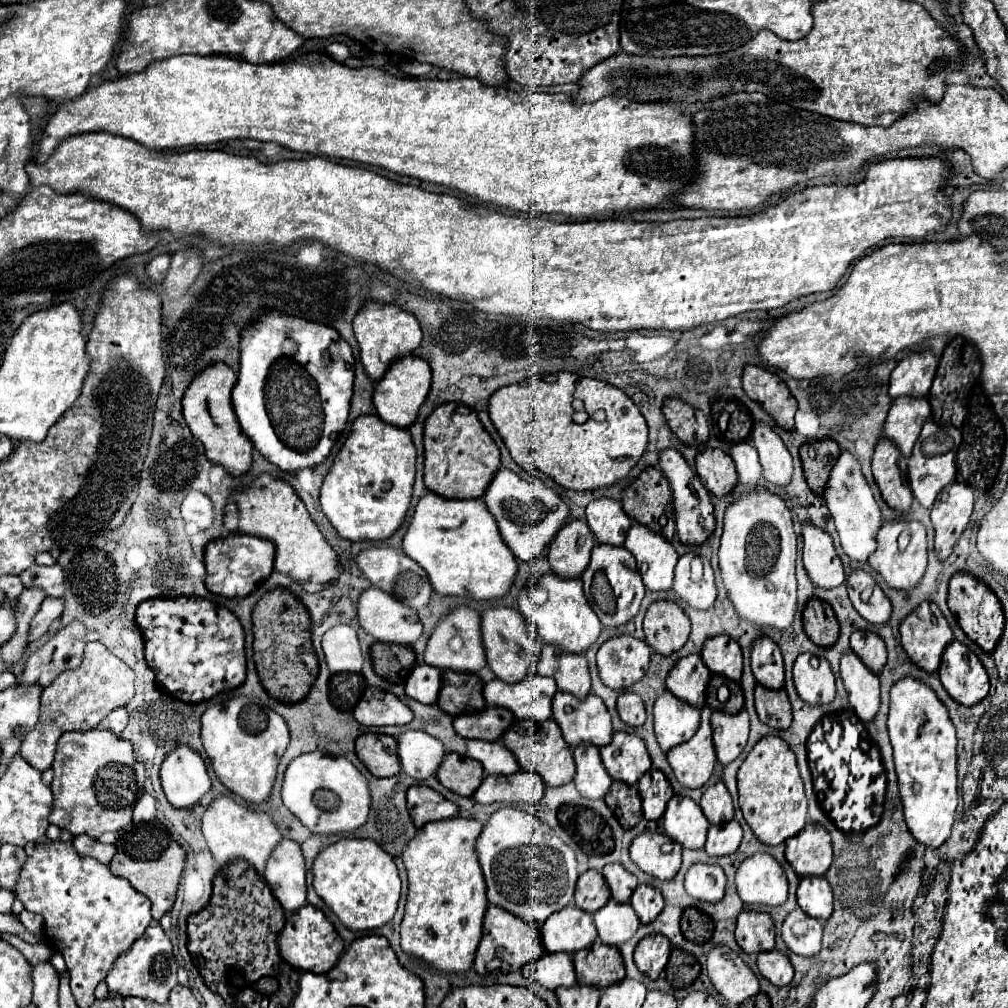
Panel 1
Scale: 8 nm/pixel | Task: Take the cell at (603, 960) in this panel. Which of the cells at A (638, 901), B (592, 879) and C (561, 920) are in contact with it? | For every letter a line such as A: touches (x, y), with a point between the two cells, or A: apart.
A: apart
B: apart
C: touches (584, 948)

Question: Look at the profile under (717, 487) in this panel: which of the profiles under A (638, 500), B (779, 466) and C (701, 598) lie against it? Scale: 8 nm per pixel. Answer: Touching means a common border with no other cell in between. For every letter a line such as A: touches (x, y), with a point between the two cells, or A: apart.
A: apart
B: apart
C: apart

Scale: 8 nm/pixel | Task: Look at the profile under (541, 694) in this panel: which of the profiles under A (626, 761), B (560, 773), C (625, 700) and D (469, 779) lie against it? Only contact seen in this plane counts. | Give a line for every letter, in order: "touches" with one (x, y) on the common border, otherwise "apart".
A: apart
B: touches (533, 720)
C: apart
D: apart

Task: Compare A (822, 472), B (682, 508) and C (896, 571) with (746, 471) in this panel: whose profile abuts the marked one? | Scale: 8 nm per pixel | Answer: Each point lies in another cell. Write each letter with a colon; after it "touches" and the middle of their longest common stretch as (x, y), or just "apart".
A: apart
B: apart
C: apart

